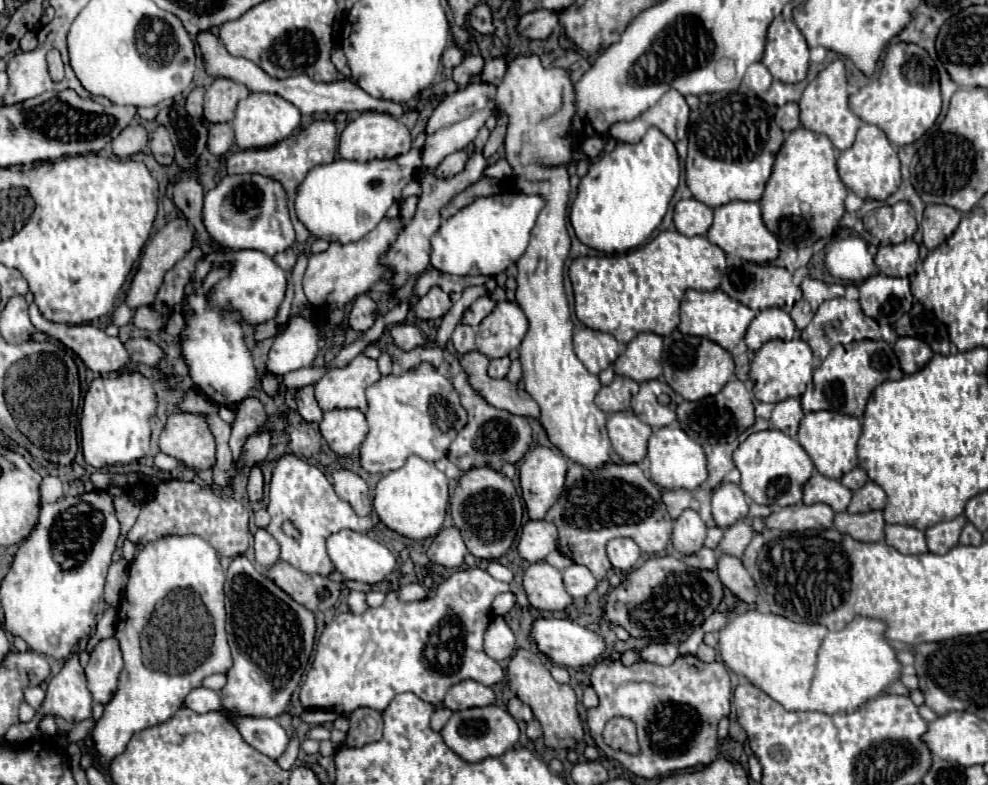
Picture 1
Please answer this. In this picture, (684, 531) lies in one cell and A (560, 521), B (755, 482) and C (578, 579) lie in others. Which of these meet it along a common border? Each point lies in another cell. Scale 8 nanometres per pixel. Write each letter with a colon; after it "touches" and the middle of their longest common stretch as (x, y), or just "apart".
A: touches (670, 534)
B: apart
C: apart

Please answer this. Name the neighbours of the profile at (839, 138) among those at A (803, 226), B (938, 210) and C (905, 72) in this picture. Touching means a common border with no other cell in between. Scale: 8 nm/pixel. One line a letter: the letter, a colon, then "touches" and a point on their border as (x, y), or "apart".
A: touches (820, 133)
B: apart
C: touches (853, 111)

